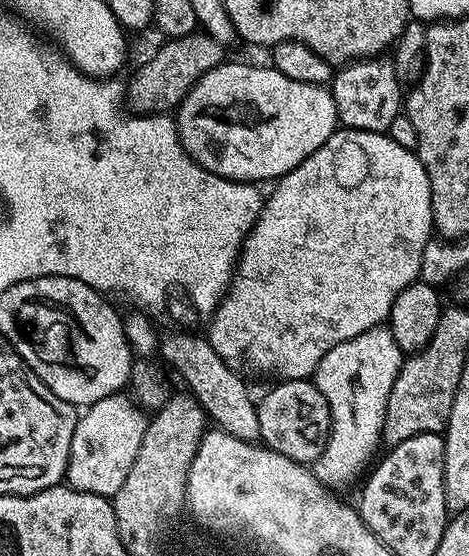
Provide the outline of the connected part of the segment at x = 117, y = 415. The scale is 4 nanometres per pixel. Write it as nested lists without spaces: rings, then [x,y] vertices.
[[[116,393],[92,403],[79,415],[73,433],[73,445],[69,449],[66,486],[81,493],[114,497],[125,485],[133,461],[137,461],[137,449],[141,449],[141,437],[149,422],[146,410],[127,393]]]

